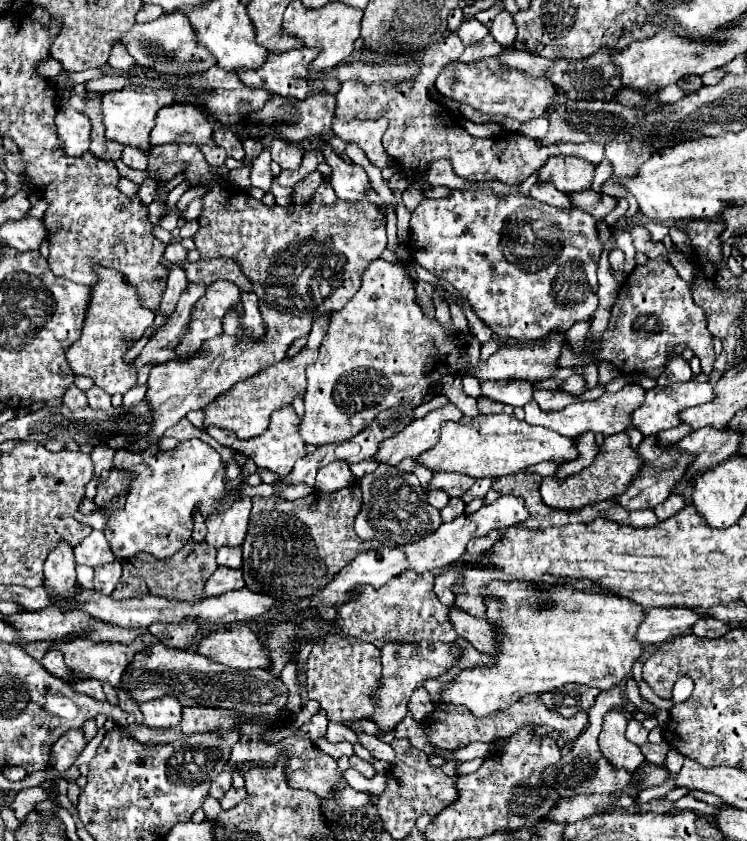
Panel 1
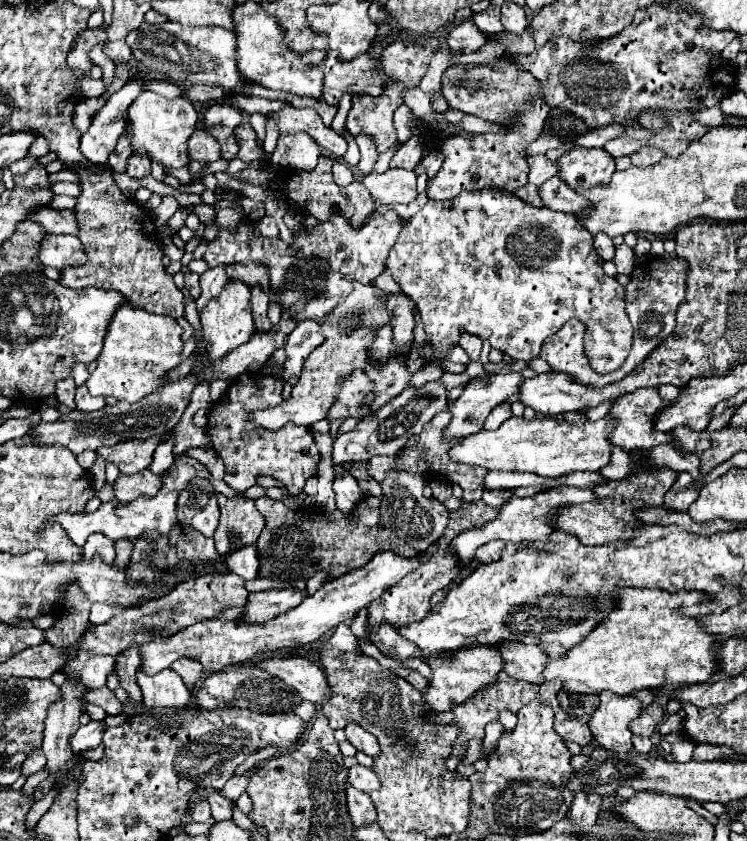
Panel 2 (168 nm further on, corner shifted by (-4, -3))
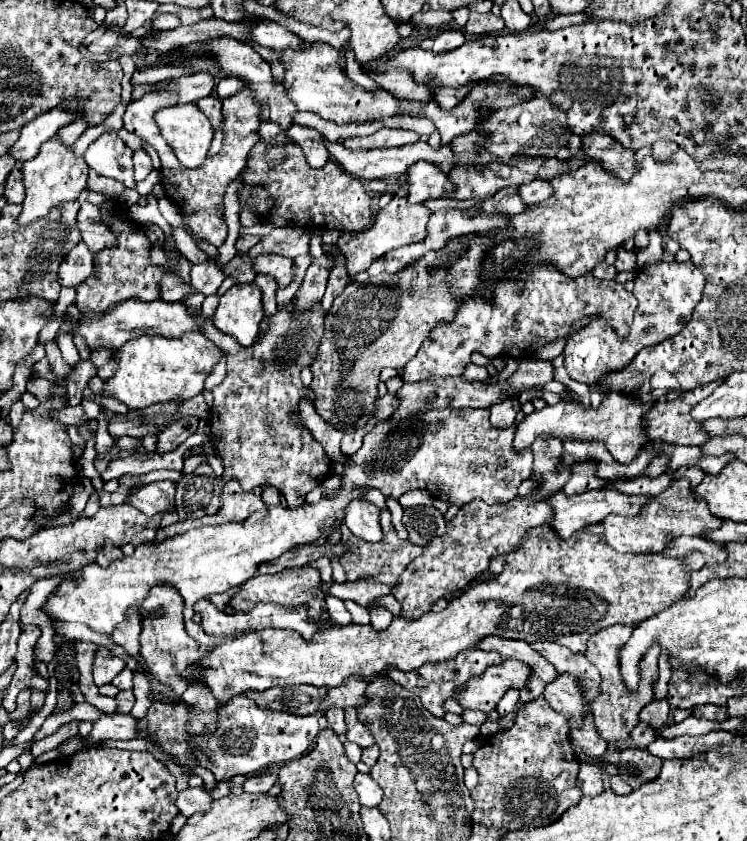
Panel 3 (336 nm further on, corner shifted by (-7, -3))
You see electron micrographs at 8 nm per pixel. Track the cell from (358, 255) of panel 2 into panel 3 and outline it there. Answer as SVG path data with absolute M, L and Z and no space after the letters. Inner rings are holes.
M399 187L397 195L391 199L391 203L385 209L381 209L379 215L375 217L375 223L371 225L371 229L363 229L363 231L355 231L355 233L353 231L341 231L341 237L335 245L335 249L343 255L343 259L347 263L349 277L355 277L357 273L367 271L369 265L375 259L383 257L387 251L423 239L429 215L431 215L429 209L425 209L421 205L409 205L407 203L407 189Z

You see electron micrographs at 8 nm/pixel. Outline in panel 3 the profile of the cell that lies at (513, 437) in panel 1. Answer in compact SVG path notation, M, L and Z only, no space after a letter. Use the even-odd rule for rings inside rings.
M611 393L603 399L599 409L583 407L581 403L573 401L559 401L557 405L547 405L541 411L535 411L527 415L515 429L513 449L523 451L535 443L537 437L557 437L561 441L603 441L607 451L613 455L613 459L621 465L627 465L635 459L639 447L647 443L647 435L643 433L643 413L651 407L651 403L643 405L641 401L625 395Z

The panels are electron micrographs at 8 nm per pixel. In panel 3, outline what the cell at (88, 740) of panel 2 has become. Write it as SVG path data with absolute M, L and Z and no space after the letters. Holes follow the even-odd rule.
M101 715L99 721L93 723L91 733L87 739L93 741L105 741L105 739L135 739L135 737L145 737L143 733L137 733L135 719L131 715Z

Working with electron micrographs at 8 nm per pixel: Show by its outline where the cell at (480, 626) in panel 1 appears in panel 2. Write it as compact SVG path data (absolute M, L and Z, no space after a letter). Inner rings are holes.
M504 641L504 645L500 647L500 653L506 663L504 671L510 677L514 677L518 681L534 683L534 685L542 685L546 681L542 677L542 671L544 671L544 663L548 663L548 659L538 645Z

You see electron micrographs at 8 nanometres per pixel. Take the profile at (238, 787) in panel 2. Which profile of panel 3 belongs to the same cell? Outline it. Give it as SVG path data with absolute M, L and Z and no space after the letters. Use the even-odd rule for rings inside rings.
M249 775L247 781L243 783L243 791L245 793L253 793L253 795L259 795L259 793L267 793L275 783L275 775Z

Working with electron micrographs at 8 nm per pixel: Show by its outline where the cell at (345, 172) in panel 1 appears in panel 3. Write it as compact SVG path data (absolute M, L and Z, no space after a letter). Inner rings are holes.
M427 161L413 163L407 169L405 185L409 191L409 203L421 203L425 199L439 199L451 189L451 183L447 183L447 175Z

